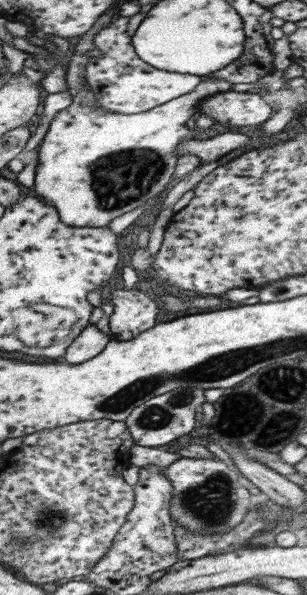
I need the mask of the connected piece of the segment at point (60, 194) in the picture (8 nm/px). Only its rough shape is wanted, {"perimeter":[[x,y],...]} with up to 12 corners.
{"perimeter":[[89,30],[71,102],[37,148],[35,195],[67,226],[105,227],[172,178],[203,78],[145,112],[94,105]]}

